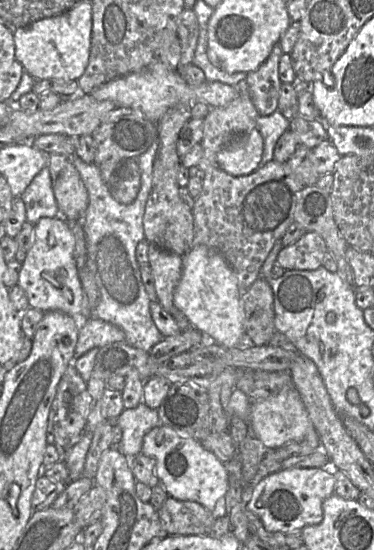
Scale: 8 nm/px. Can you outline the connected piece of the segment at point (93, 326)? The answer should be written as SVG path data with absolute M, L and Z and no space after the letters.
M91 317L82 321L81 324L74 359L92 348L101 348L110 343L125 341L124 331L112 323Z

